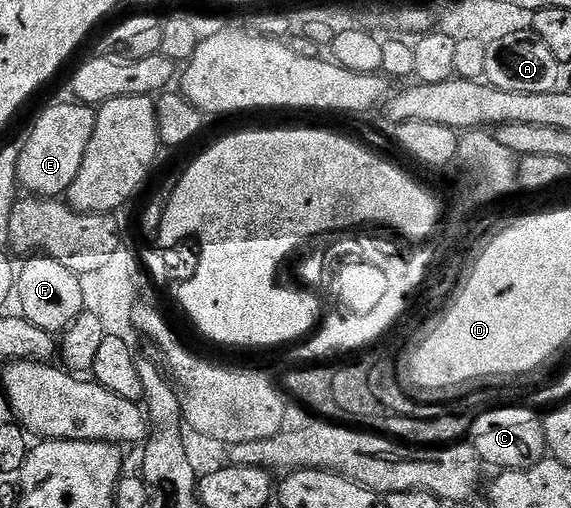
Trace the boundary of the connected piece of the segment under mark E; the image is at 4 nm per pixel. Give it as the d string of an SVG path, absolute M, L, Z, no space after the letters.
M79 101L72 103L56 103L48 107L36 119L32 132L23 140L20 160L17 163L17 177L19 186L24 187L32 197L60 197L68 190L68 186L78 177L78 169L82 169L82 157L86 157L86 145L90 145L90 137L94 137L94 125L96 124L96 111L91 106Z

